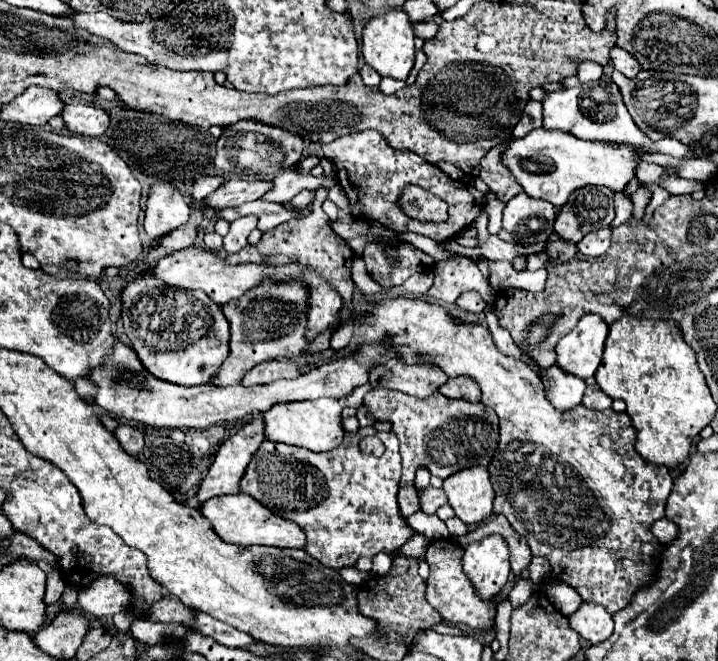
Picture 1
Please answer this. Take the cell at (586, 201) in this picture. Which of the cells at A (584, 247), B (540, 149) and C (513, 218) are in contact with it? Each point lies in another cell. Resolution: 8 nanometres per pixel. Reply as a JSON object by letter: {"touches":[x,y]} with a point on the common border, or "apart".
{"A":{"touches":[590,232]},"B":{"touches":[584,186]},"C":{"touches":[554,219]}}

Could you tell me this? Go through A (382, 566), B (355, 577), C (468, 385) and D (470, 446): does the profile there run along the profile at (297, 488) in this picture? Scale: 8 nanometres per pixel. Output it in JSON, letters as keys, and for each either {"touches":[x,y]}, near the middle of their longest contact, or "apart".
{"A":{"touches":[381,552]},"B":{"touches":[345,567]},"C":"apart","D":{"touches":[400,476]}}

